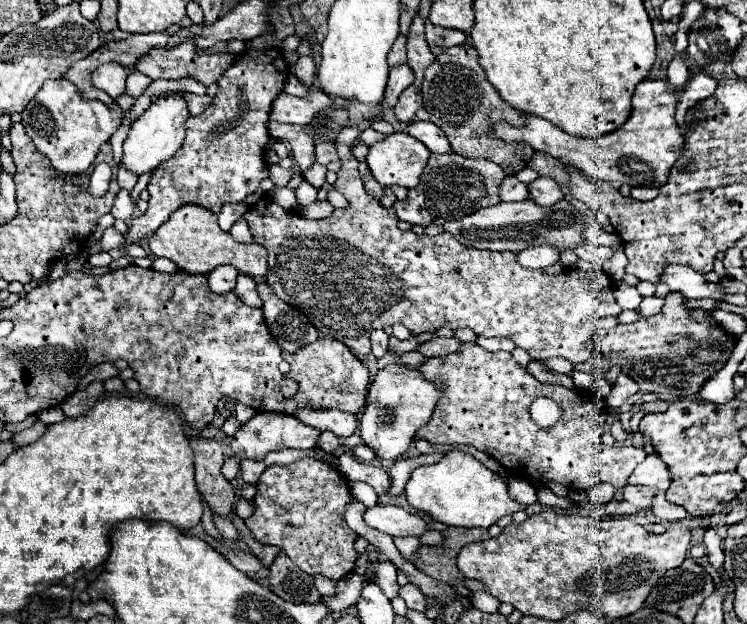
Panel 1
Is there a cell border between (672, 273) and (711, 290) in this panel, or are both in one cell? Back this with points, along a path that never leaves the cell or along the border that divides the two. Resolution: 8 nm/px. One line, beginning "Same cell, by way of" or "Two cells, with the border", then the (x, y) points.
Same cell, by way of (675, 270), (696, 289)

